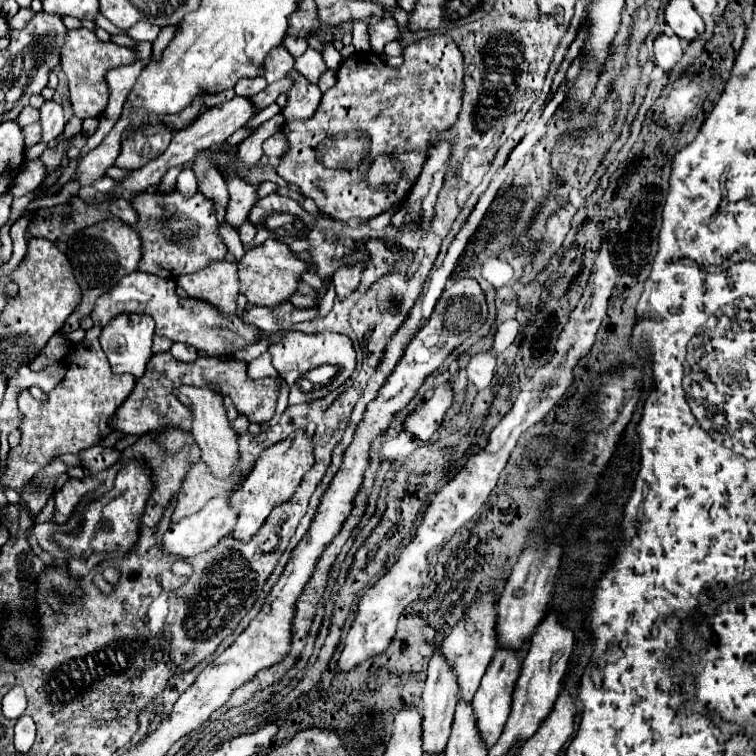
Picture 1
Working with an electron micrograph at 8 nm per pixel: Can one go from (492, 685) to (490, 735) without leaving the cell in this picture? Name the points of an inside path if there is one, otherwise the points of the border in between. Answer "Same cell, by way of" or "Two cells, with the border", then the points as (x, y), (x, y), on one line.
Same cell, by way of (485, 709)

